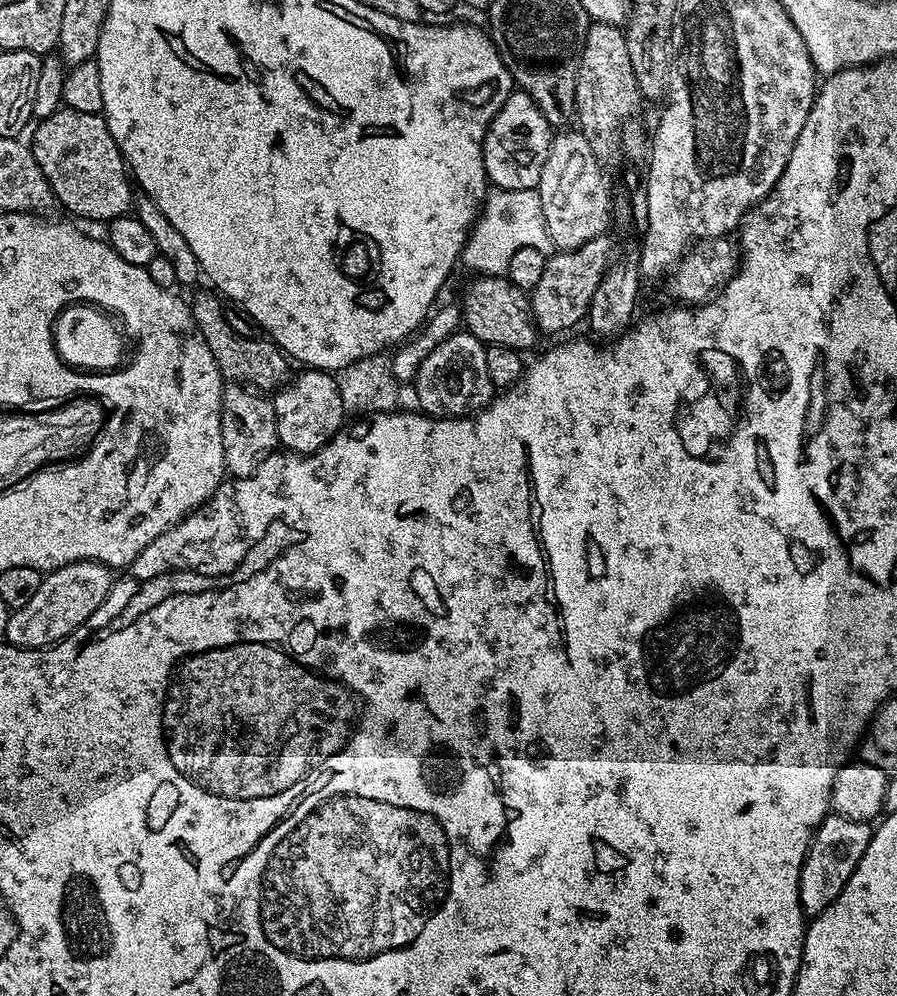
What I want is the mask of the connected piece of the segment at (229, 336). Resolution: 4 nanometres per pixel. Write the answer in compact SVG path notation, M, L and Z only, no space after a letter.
M215 291L200 292L190 300L192 317L196 328L202 334L206 346L210 346L210 354L214 354L214 362L225 381L243 384L261 394L272 394L289 379L289 361L283 352L267 338L255 340L242 338L242 334L234 334L230 322L224 317L224 304Z

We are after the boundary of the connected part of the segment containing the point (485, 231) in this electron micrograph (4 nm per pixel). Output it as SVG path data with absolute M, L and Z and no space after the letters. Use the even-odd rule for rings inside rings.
M493 187L485 196L484 206L468 234L462 264L482 276L504 276L510 266L510 258L514 258L514 253L522 250L522 246L534 246L534 250L542 250L545 254L551 253L554 248L546 230L546 214L542 214L539 191L536 188L506 190Z

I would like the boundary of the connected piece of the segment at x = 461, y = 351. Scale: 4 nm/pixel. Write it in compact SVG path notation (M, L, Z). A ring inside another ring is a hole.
M457 330L448 336L418 366L414 385L420 407L429 416L455 418L470 416L488 407L494 399L494 385L486 370L486 345L466 330Z

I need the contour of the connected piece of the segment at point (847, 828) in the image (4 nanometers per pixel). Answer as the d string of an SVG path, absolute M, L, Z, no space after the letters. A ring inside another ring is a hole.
M829 814L816 827L800 871L800 905L805 917L822 914L822 910L826 910L826 906L830 906L830 902L834 902L834 898L842 894L846 882L850 882L850 874L854 874L862 854L866 854L866 846L873 831L871 823L835 814Z

